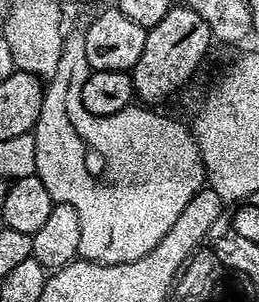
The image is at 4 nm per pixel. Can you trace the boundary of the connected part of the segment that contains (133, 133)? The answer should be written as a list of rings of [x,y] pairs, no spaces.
[[[82,31],[68,32],[63,39],[61,59],[57,59],[57,71],[46,82],[39,118],[33,130],[37,159],[34,176],[45,183],[49,195],[57,203],[69,203],[81,219],[81,247],[79,257],[84,261],[116,265],[133,263],[161,239],[177,223],[177,215],[189,207],[189,199],[197,195],[205,185],[205,170],[192,130],[171,117],[151,113],[147,121],[123,121],[101,115],[89,115],[85,103],[81,103],[81,87],[92,73],[85,59],[85,35]]]

